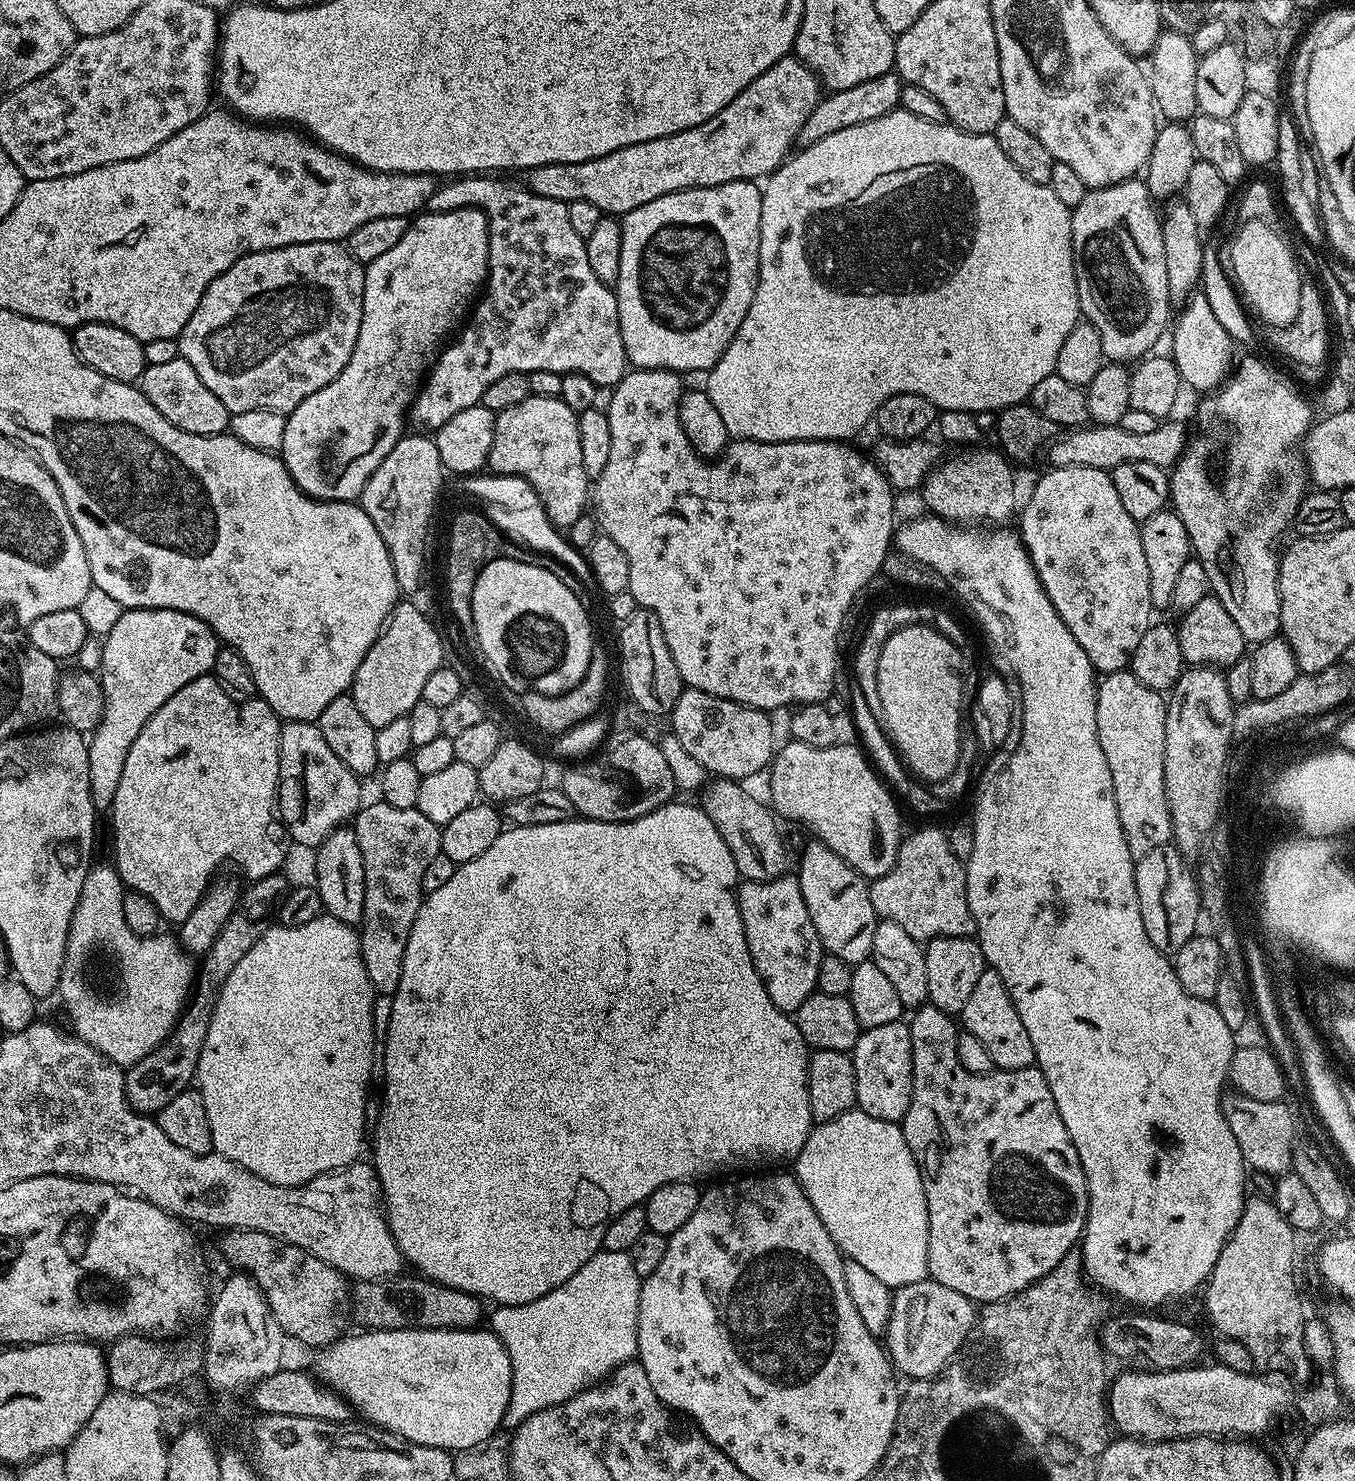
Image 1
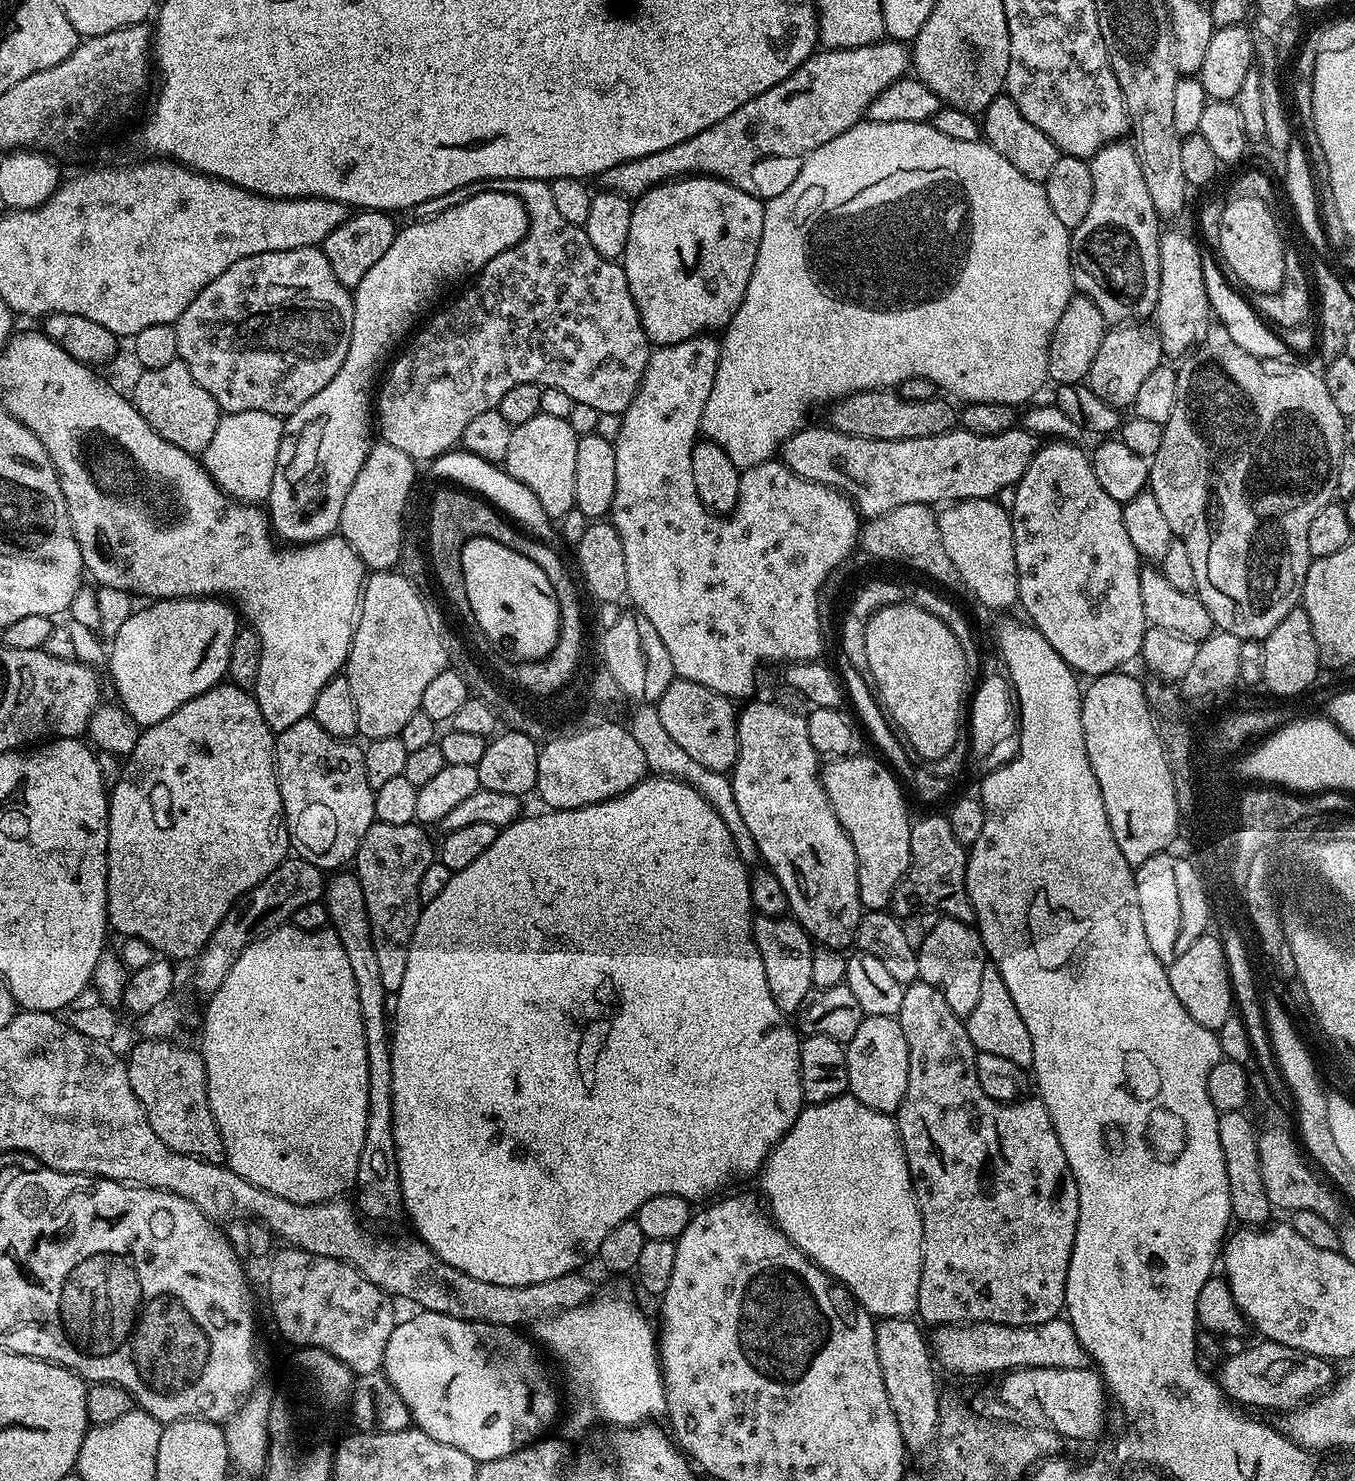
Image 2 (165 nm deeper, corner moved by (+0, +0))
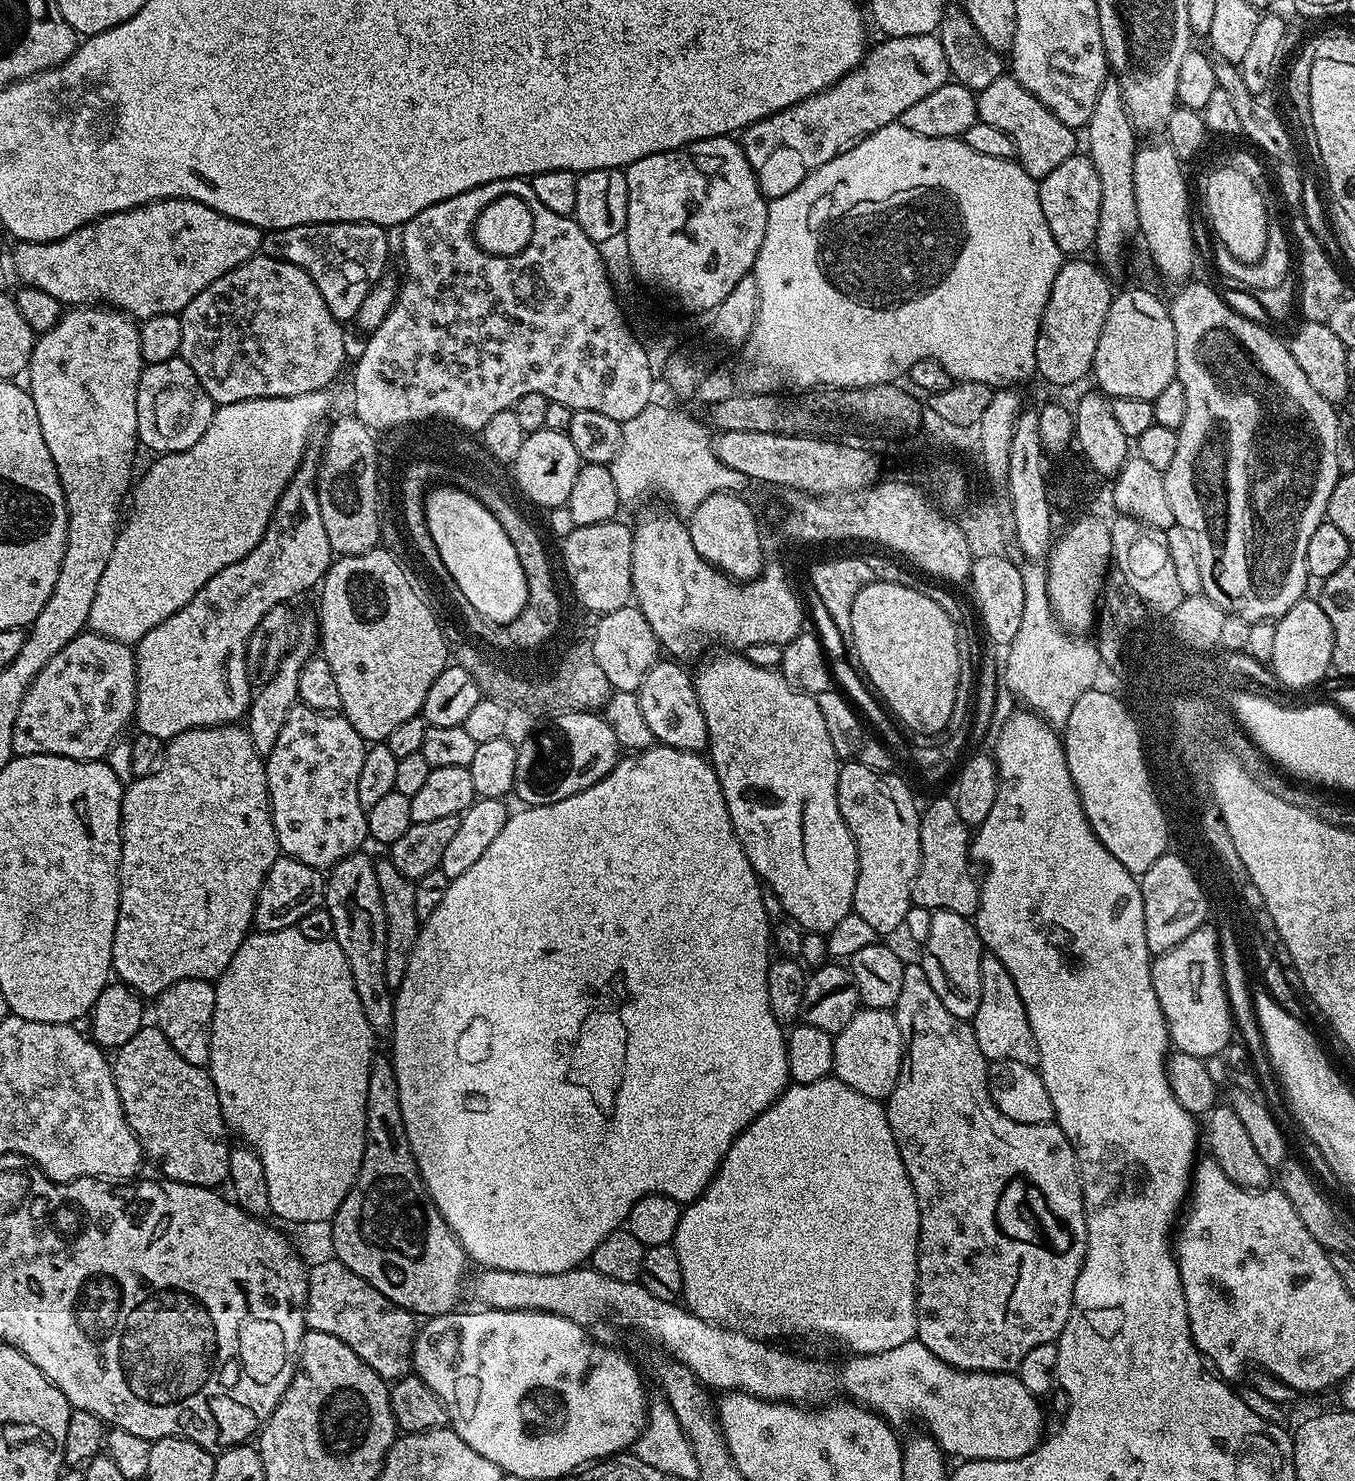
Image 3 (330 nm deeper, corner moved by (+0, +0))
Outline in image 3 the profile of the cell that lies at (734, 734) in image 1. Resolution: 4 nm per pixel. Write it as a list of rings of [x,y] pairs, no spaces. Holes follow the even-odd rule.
[[[672,658],[657,659],[656,664],[646,674],[642,686],[636,692],[636,697],[642,706],[646,726],[650,726],[653,737],[659,743],[668,744],[678,750],[703,753],[708,747],[706,718],[698,702],[693,677],[680,664],[683,663]]]

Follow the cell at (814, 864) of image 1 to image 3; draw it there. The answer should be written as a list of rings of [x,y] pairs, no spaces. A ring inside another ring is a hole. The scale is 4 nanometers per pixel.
[[[736,650],[721,651],[721,656],[712,656],[697,672],[694,672],[694,683],[698,702],[702,706],[702,714],[706,718],[706,730],[708,731],[707,755],[718,782],[722,786],[722,794],[726,798],[726,806],[730,814],[730,822],[736,831],[736,837],[740,840],[742,850],[746,858],[752,864],[752,869],[761,877],[767,887],[774,890],[774,894],[782,902],[784,915],[791,923],[799,926],[805,933],[818,932],[827,934],[846,918],[852,911],[852,899],[854,898],[854,886],[856,885],[856,843],[852,840],[850,830],[838,810],[838,774],[842,763],[841,757],[834,750],[834,742],[830,733],[826,730],[826,721],[818,708],[815,695],[808,695],[798,689],[791,688],[779,671],[771,672],[752,660],[747,660],[747,655]]]

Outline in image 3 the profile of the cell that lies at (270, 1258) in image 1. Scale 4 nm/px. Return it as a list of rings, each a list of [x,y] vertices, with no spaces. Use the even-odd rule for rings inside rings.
[[[335,1258],[311,1265],[306,1277],[304,1322],[311,1331],[334,1334],[334,1338],[346,1342],[346,1346],[385,1381],[395,1382],[409,1371],[412,1341],[418,1331],[413,1313],[390,1302],[390,1298],[374,1290],[370,1282],[358,1278],[358,1274]]]

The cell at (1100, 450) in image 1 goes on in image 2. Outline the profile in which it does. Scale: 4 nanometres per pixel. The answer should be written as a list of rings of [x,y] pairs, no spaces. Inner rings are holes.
[[[805,426],[794,433],[782,445],[782,463],[794,474],[815,484],[835,488],[843,492],[856,506],[861,517],[881,516],[898,506],[927,504],[947,505],[961,500],[990,500],[999,497],[1002,490],[1015,489],[1016,483],[1026,474],[1034,454],[1042,444],[1037,433],[1017,426],[997,436],[970,434],[963,430],[953,430],[928,438],[906,438],[902,441],[880,441],[874,438],[854,437],[840,433],[831,426],[811,428]]]

